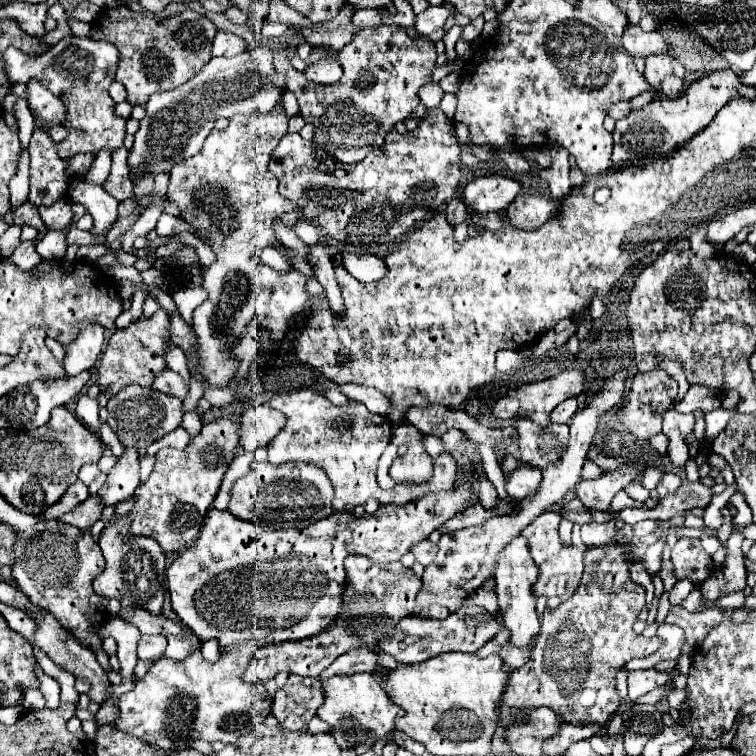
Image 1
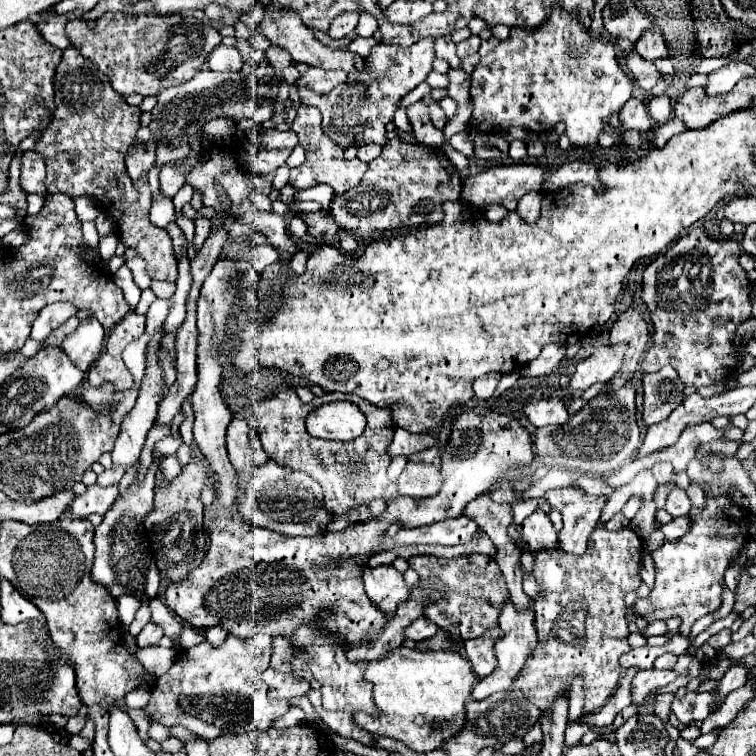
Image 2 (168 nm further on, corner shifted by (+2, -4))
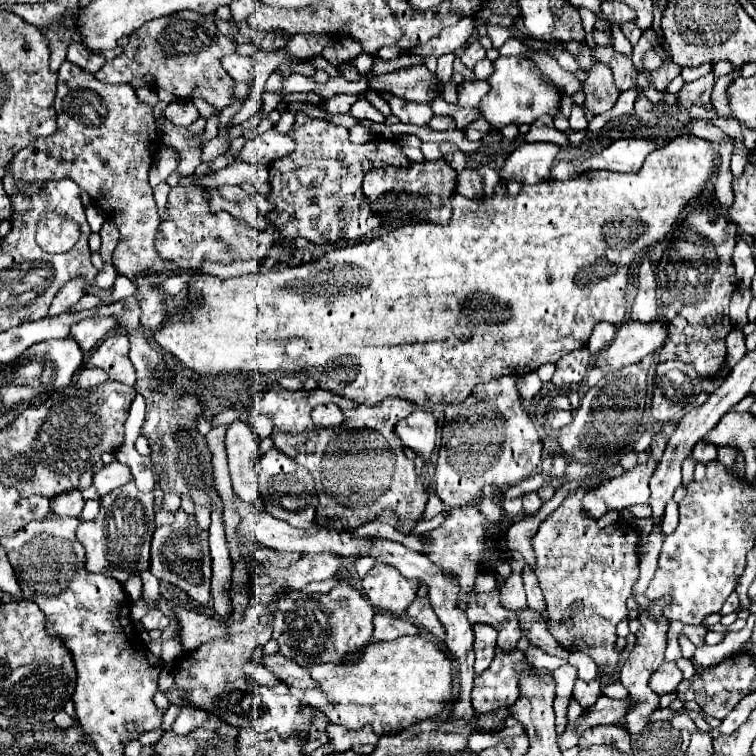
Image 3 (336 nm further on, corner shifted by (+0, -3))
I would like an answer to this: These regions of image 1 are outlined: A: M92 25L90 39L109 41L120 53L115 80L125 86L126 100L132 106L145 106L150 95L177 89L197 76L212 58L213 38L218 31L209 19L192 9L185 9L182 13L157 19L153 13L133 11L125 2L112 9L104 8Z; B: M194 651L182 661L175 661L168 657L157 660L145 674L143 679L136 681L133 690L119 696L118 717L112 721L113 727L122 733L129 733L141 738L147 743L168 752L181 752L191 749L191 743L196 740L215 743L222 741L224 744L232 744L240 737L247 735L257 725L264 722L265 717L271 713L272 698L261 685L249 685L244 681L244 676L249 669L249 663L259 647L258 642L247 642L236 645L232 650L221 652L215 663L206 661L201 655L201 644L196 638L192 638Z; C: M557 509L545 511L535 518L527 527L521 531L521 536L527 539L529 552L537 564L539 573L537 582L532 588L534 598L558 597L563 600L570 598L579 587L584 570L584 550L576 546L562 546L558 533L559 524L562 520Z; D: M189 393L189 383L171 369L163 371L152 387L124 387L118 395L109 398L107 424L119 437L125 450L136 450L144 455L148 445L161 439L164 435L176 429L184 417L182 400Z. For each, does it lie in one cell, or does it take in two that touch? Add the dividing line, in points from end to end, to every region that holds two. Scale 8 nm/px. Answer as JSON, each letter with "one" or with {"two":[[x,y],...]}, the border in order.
{"A":"one","B":"one","C":{"two":[[562,546],[560,551],[538,566]]},"D":{"two":[[151,387],[167,394],[182,399]]}}

